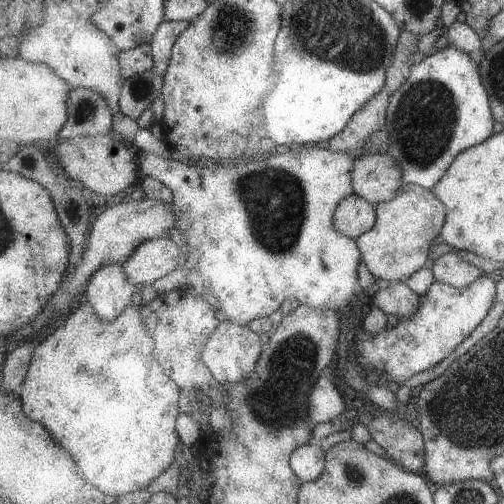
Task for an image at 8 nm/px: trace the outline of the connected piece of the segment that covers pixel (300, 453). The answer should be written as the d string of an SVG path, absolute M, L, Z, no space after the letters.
M314 443L304 445L293 454L292 468L304 482L318 480L326 468L326 452Z

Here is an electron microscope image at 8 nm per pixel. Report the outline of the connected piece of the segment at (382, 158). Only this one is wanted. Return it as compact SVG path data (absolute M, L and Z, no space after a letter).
M388 152L366 153L356 158L352 171L352 184L354 192L364 197L368 202L377 206L379 203L394 200L397 197L398 189L404 184L402 173L397 162Z

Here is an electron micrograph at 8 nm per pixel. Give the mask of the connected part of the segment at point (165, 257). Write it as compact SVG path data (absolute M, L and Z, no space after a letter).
M174 236L146 241L131 256L124 269L138 286L151 285L181 267L184 254Z

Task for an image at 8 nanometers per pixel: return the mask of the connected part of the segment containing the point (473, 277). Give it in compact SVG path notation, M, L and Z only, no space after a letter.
M451 252L439 257L430 264L432 273L438 282L465 289L483 276L483 270L467 262L461 254Z

